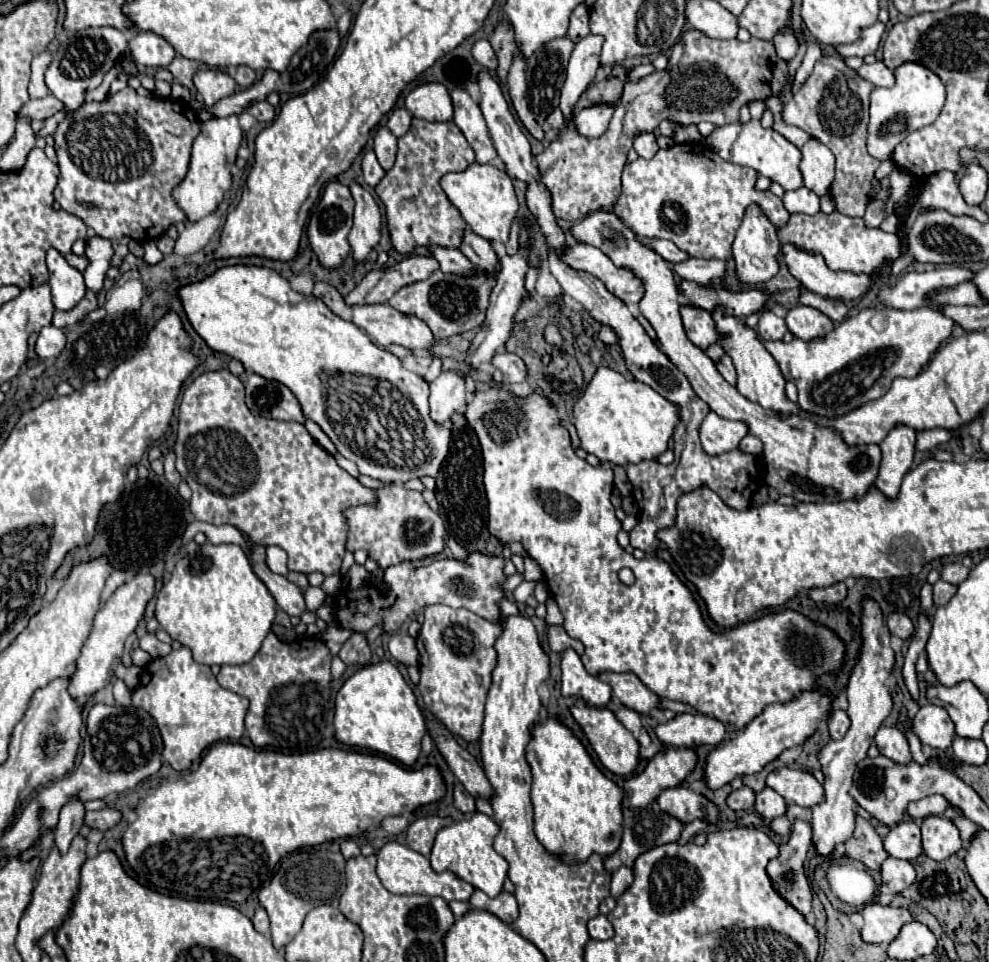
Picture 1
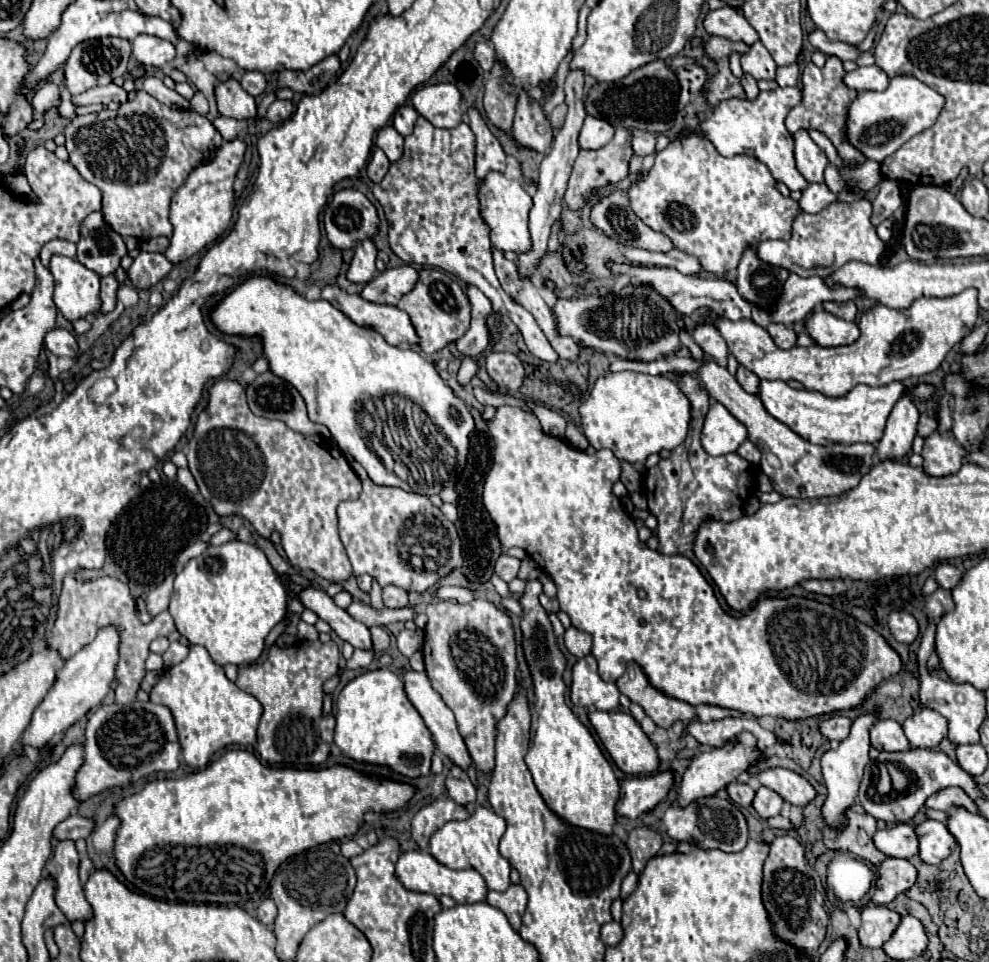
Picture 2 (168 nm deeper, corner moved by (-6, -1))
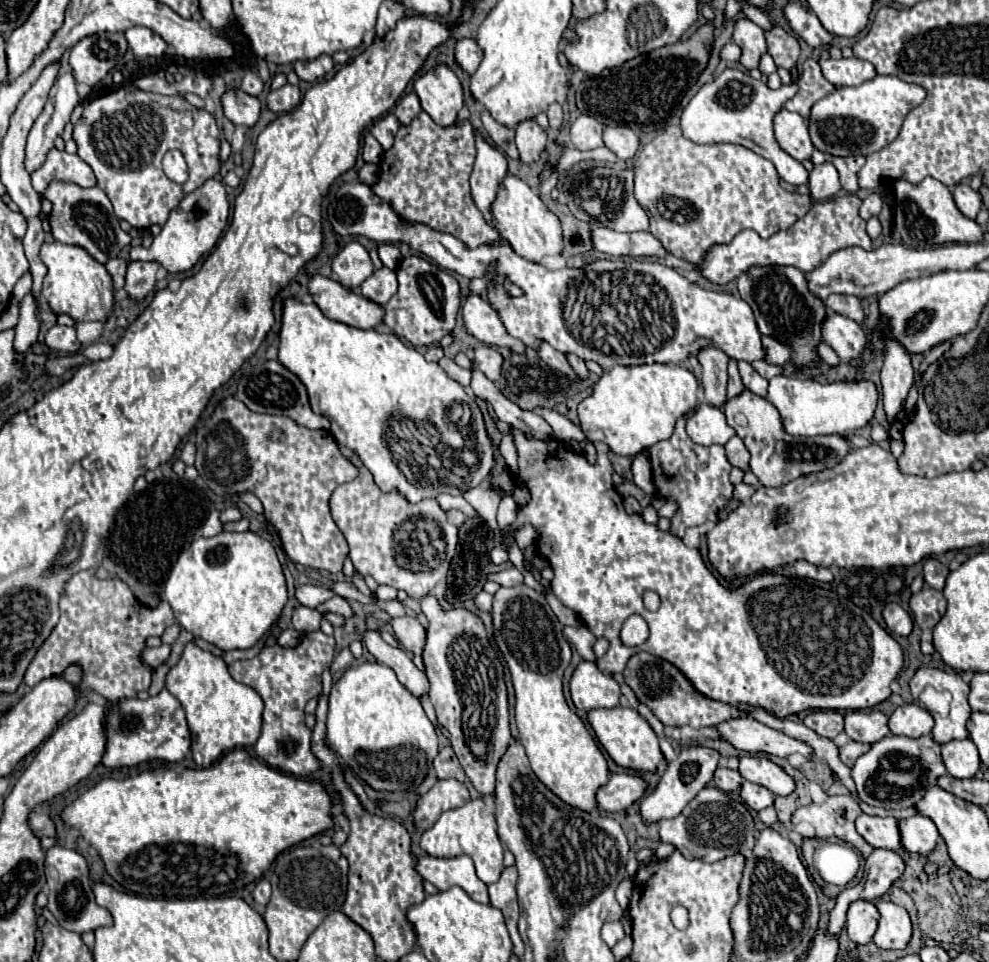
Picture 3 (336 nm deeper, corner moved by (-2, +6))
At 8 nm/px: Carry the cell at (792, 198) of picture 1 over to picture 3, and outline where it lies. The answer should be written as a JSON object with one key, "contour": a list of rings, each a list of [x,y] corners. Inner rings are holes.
{"contour":[[[830,161],[816,165],[810,171],[810,181],[808,181],[808,189],[810,189],[810,197],[816,201],[824,201],[834,197],[836,193],[842,191],[840,179],[838,179],[838,171],[834,169],[834,165]]]}

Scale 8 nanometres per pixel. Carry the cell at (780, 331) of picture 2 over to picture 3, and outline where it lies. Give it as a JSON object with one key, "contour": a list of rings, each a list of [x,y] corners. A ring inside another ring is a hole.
{"contour":[[[764,335],[762,337],[762,345],[766,349],[766,361],[774,363],[774,365],[784,365],[790,357],[792,357],[792,349],[784,343],[780,343],[778,339]]]}

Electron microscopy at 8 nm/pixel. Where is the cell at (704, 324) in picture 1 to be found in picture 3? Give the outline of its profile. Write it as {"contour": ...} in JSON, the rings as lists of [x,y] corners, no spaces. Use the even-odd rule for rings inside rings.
{"contour":[[[704,347],[698,351],[698,361],[702,365],[702,387],[706,391],[706,401],[710,405],[722,407],[726,401],[726,383],[728,383],[728,357],[720,349]]]}

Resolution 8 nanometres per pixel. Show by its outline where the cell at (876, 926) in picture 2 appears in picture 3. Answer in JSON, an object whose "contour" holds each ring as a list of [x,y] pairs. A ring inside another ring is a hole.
{"contour":[[[854,901],[848,909],[848,937],[854,943],[870,943],[878,929],[880,913],[872,901]]]}

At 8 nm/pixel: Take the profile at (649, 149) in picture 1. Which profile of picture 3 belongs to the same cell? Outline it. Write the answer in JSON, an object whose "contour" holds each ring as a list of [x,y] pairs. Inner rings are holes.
{"contour":[[[606,127],[604,143],[618,159],[632,159],[640,149],[640,139],[630,127]]]}

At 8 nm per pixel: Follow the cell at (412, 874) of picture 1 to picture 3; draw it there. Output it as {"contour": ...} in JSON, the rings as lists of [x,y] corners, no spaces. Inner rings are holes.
{"contour":[[[422,855],[416,861],[416,873],[424,881],[430,881],[440,891],[446,891],[446,889],[458,885],[474,901],[490,903],[486,885],[478,879],[476,871],[474,871],[474,863],[466,855],[454,857],[454,859],[438,859],[438,857]]]}

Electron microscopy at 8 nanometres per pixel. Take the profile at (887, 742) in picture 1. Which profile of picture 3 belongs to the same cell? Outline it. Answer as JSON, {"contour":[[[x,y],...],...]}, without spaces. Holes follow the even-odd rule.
{"contour":[[[848,711],[846,717],[846,733],[850,739],[860,743],[874,743],[882,737],[890,735],[888,717],[880,711]]]}

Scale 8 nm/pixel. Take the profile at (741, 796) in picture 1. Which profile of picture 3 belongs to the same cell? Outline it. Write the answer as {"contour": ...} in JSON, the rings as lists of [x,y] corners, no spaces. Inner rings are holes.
{"contour":[[[718,767],[716,773],[714,773],[714,785],[726,793],[732,793],[732,791],[738,791],[740,785],[742,785],[742,775],[738,771],[732,771],[728,767]]]}

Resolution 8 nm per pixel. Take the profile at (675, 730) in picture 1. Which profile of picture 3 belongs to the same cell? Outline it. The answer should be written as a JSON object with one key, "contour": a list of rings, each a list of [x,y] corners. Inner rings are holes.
{"contour":[[[736,717],[714,727],[720,737],[732,743],[736,749],[744,749],[750,753],[772,753],[778,757],[788,757],[792,753],[800,753],[804,757],[812,757],[812,747],[788,737],[782,731],[776,731],[752,717]]]}

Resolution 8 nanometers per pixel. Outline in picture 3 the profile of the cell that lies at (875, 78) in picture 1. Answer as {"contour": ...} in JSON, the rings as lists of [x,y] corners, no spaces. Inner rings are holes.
{"contour":[[[856,57],[850,59],[820,59],[820,67],[824,77],[836,87],[850,87],[872,81],[878,73],[870,61],[862,61]]]}

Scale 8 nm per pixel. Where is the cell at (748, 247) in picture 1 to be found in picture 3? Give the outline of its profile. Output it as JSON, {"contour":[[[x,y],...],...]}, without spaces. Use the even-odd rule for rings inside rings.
{"contour":[[[754,265],[738,277],[738,291],[742,299],[754,309],[760,333],[778,337],[778,341],[788,343],[794,349],[794,363],[798,367],[812,365],[816,359],[816,345],[822,341],[820,325],[826,317],[826,309],[824,303],[806,289],[804,273],[796,267]]]}

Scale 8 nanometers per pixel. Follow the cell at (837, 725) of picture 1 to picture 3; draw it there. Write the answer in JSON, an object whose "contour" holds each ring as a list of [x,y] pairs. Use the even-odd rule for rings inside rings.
{"contour":[[[812,711],[804,717],[804,725],[822,737],[834,739],[844,729],[844,715],[840,711]]]}

